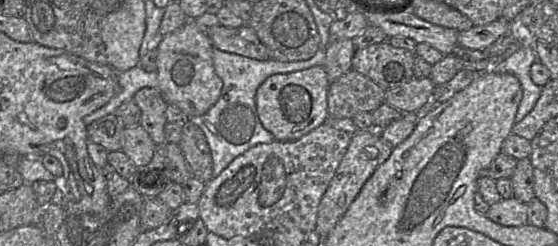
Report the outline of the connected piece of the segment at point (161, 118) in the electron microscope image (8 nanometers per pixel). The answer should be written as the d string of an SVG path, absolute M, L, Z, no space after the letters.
M142 88L133 96L133 101L141 110L140 126L144 128L156 145L166 143L164 127L168 123L166 109L168 103L158 88Z

